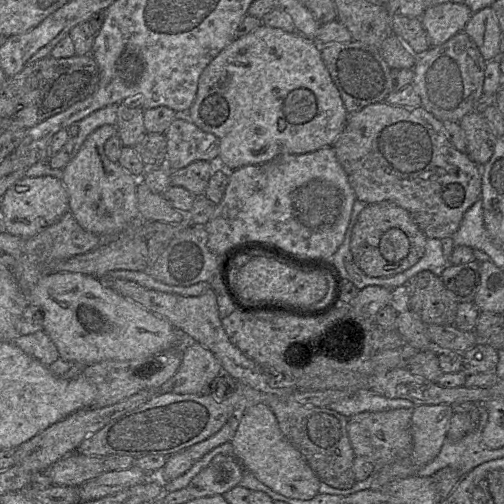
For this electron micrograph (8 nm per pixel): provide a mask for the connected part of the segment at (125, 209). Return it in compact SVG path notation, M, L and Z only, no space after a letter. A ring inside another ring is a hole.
M109 124L94 130L63 169L71 213L83 229L97 235L121 234L139 219L138 178L110 161L104 152L106 141L115 134L116 127Z

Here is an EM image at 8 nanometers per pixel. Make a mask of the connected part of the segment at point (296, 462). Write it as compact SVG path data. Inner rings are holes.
M254 405L239 417L239 425L231 444L234 456L244 470L251 472L274 492L304 501L319 494L321 481L304 456L284 436L275 414L268 405Z

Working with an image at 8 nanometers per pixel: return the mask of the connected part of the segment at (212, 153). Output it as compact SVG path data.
M178 115L164 135L167 140L166 166L170 171L199 160L218 163L219 139L201 130L186 115Z

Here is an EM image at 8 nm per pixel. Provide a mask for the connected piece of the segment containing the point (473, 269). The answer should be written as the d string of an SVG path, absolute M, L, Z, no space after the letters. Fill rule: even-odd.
M473 260L460 265L448 264L439 272L445 287L454 295L458 303L474 303L480 287L480 263Z

